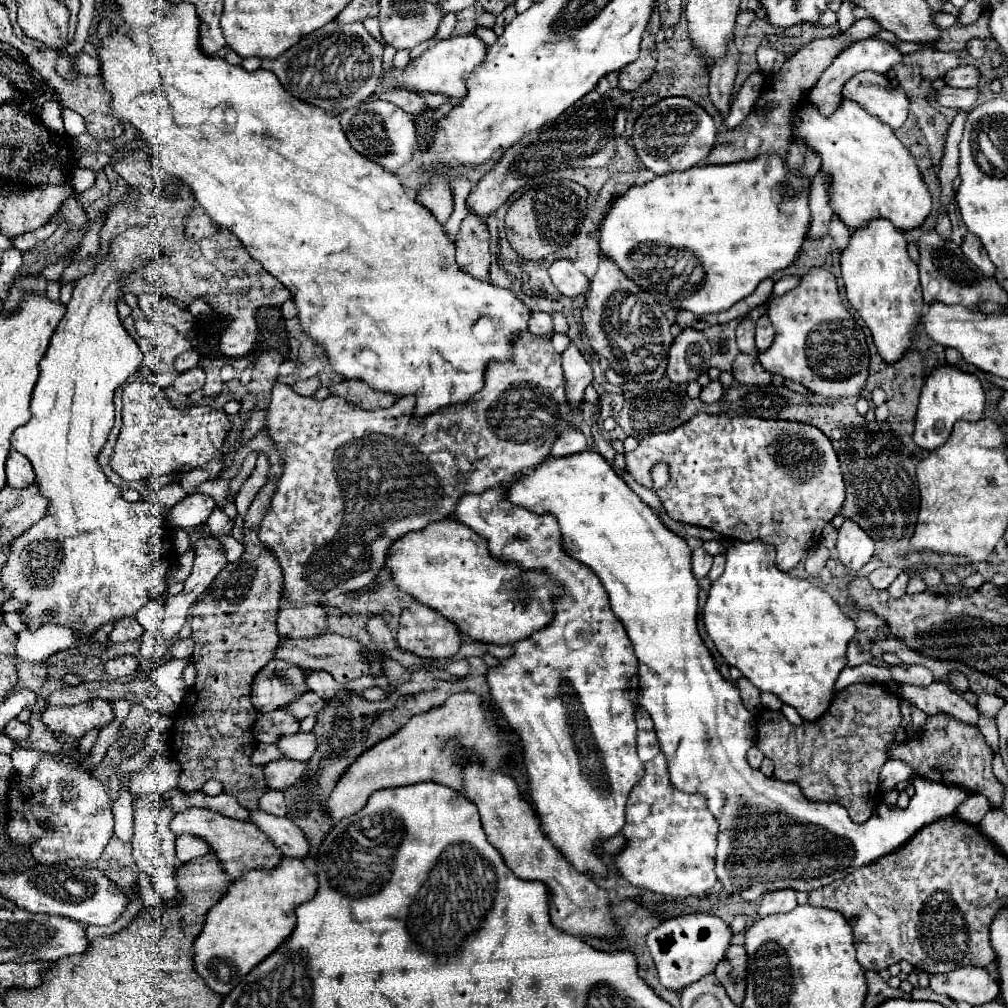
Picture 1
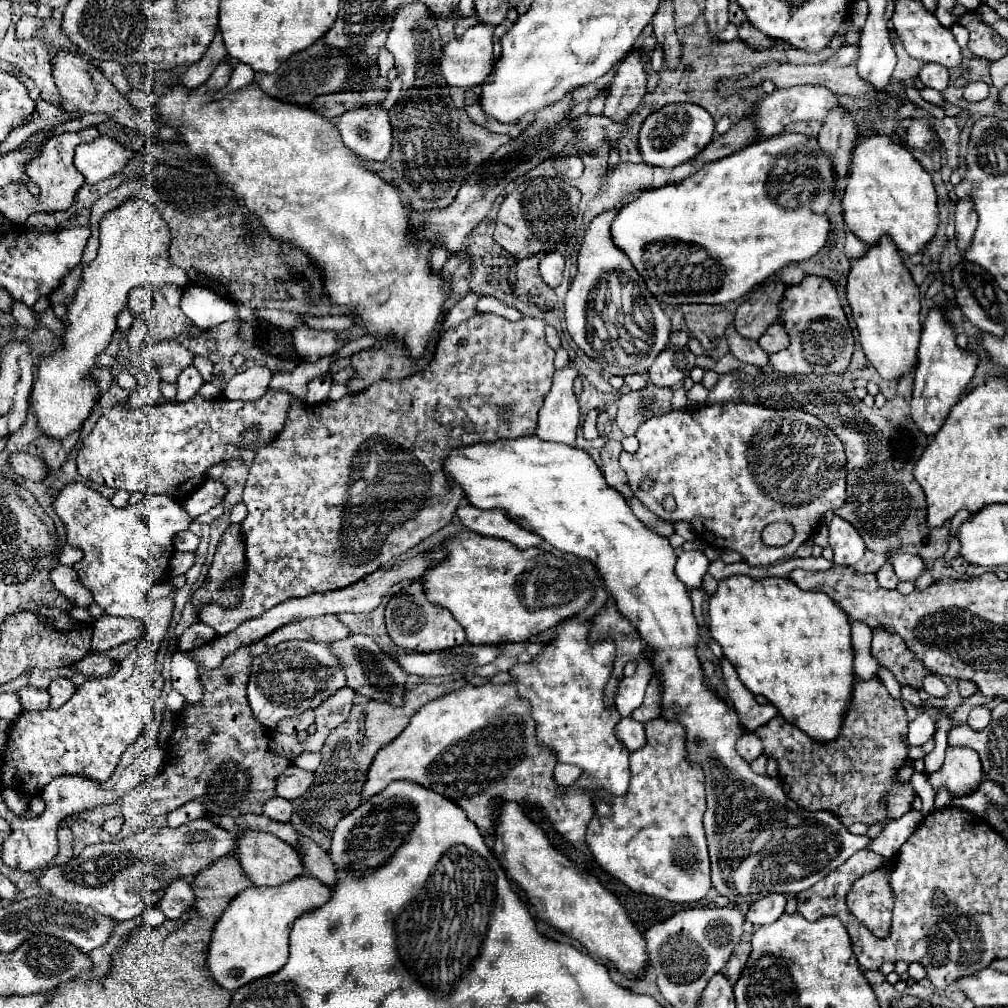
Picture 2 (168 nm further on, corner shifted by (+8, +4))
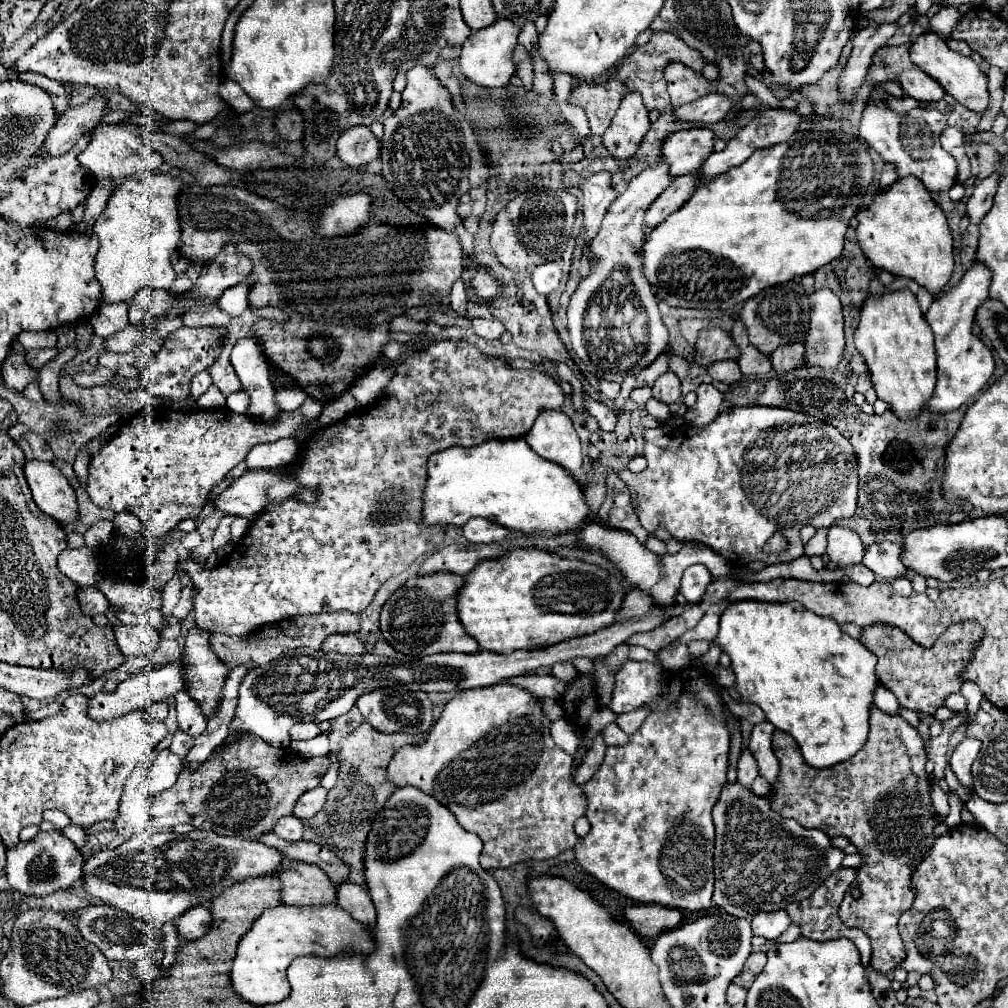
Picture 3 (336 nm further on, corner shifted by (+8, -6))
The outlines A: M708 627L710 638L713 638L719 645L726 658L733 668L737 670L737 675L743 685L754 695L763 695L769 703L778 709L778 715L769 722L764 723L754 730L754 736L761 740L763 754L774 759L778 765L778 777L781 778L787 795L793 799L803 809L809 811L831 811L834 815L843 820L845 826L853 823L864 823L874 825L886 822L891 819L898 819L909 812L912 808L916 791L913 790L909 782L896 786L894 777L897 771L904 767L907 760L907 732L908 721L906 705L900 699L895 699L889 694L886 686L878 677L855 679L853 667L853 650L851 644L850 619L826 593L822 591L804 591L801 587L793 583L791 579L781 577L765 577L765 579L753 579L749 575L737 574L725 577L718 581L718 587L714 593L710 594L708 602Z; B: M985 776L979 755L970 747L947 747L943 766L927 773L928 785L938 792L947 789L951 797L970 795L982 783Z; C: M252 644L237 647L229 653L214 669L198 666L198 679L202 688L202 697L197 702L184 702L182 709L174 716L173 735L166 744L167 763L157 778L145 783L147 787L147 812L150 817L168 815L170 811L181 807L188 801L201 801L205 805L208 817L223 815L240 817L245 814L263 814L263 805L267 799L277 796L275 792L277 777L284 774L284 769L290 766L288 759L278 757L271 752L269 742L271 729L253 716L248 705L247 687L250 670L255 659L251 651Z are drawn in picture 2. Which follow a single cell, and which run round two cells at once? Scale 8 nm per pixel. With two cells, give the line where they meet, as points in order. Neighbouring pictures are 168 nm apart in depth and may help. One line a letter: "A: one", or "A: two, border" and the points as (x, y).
A: two, border (855, 679), (850, 690), (849, 702), (839, 731), (830, 740), (816, 740), (778, 714)
B: one
C: one

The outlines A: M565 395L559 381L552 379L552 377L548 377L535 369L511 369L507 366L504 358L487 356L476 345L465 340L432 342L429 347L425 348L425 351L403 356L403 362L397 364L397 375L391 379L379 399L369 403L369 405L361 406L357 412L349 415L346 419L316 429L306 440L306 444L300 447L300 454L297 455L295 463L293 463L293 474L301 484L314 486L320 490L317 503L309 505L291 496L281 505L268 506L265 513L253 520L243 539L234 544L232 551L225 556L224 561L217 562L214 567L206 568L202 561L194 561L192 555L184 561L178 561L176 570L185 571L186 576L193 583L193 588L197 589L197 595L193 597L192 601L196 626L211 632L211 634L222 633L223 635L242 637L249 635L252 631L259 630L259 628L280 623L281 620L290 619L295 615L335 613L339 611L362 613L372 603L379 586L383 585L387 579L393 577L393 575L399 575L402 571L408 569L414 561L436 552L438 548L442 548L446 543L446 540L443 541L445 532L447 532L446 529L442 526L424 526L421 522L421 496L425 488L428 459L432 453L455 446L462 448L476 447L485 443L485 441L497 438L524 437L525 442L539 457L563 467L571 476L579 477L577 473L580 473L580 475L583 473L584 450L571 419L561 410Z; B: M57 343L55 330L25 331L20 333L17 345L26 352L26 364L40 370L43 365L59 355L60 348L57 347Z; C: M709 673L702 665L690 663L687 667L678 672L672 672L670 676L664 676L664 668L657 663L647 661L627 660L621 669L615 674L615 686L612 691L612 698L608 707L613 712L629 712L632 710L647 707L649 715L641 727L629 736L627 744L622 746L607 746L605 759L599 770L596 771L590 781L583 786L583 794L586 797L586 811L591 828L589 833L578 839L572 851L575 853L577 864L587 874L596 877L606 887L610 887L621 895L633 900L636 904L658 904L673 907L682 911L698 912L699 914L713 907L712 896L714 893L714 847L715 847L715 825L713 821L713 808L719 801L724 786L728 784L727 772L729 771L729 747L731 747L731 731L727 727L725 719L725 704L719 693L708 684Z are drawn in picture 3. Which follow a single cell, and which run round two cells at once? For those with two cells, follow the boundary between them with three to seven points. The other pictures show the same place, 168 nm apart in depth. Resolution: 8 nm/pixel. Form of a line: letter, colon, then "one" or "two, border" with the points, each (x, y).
A: two, border (560, 410), (546, 409), (534, 421), (524, 436)
B: two, border (56, 347), (35, 348), (29, 349), (26, 352)
C: one

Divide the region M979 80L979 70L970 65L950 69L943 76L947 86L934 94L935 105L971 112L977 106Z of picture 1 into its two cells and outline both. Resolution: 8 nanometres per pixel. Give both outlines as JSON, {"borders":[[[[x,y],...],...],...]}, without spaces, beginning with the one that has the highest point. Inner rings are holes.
{"borders":[[[[970,65],[958,66],[954,69],[950,69],[948,73],[945,73],[943,76],[945,85],[961,89],[977,88],[979,80],[979,70]]],[[[946,86],[935,92],[935,105],[971,112],[977,106],[979,92],[978,88],[961,89]]]]}

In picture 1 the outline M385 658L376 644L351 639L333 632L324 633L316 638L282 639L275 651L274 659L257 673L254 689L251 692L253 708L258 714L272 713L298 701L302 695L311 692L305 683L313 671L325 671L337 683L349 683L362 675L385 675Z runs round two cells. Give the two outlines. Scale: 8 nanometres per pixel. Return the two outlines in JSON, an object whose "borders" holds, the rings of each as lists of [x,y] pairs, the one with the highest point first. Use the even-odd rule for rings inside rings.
{"borders":[[[[333,632],[324,633],[316,638],[282,639],[275,651],[274,658],[285,660],[290,664],[313,671],[325,671],[333,676],[337,683],[349,683],[362,675],[385,675],[383,660],[385,658],[376,644],[351,639]]],[[[270,659],[257,673],[251,692],[253,708],[258,714],[272,713],[298,701],[311,692],[305,683],[310,670],[281,659]]]]}

